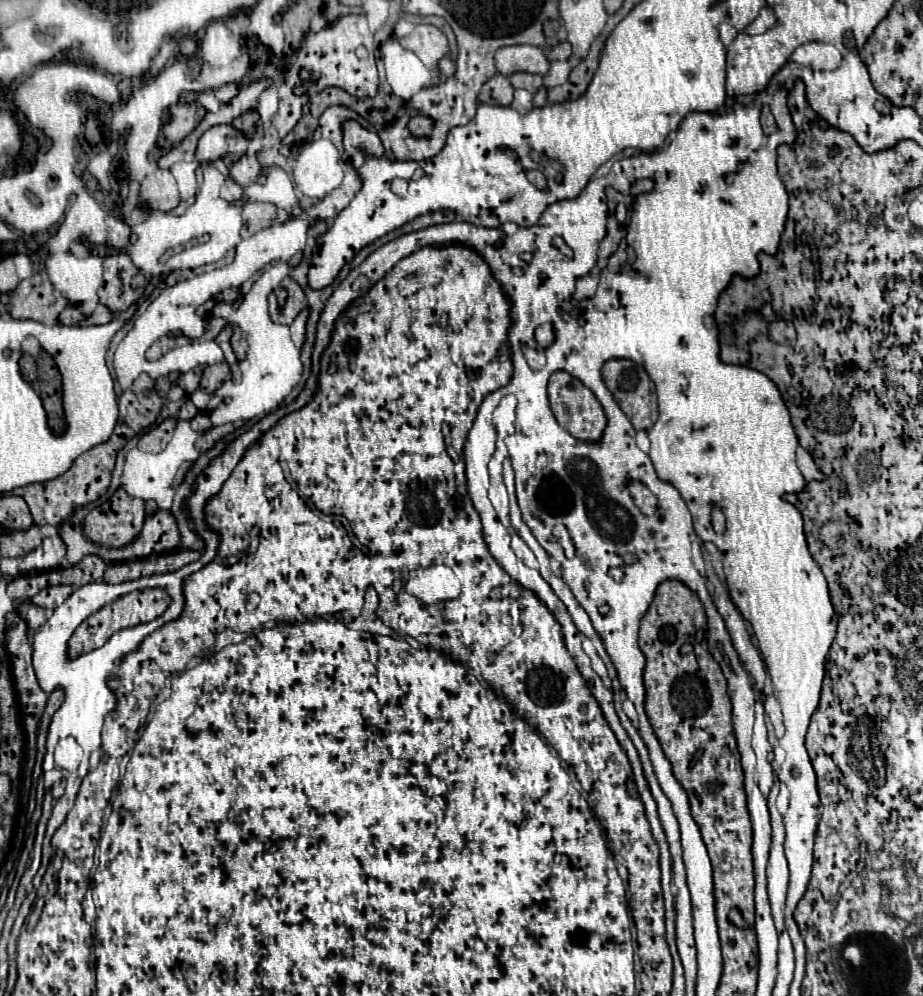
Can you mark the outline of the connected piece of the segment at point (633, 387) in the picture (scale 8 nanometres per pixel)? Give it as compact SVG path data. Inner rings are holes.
M628 359L606 361L602 379L634 429L650 429L656 423L656 389L642 365Z

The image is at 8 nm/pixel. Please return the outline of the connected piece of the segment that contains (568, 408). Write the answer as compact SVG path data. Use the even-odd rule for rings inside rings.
M556 371L548 383L548 397L550 397L550 405L552 405L552 413L554 413L556 421L568 433L572 433L576 439L598 441L602 437L602 431L606 427L606 417L604 417L602 405L598 403L594 393L586 385L582 385L576 377L572 377L566 371Z

